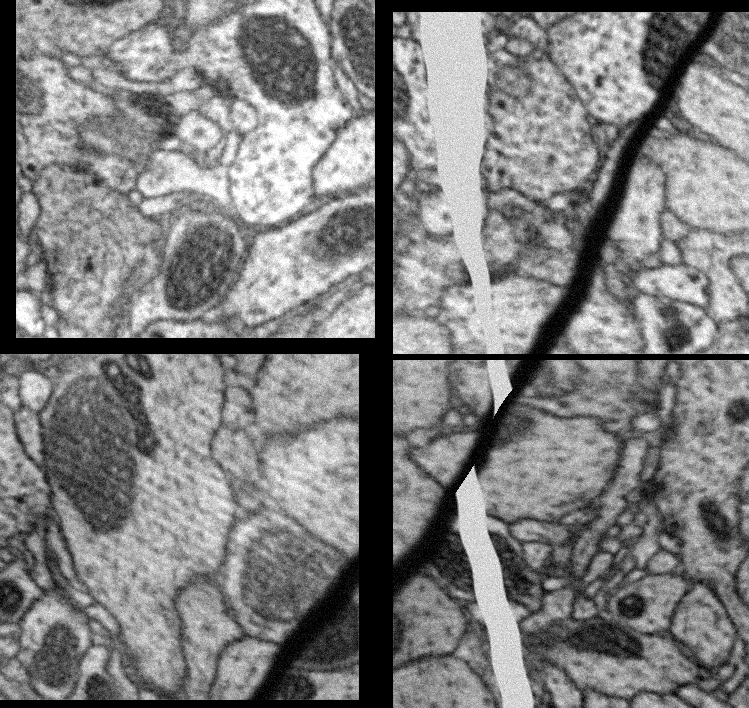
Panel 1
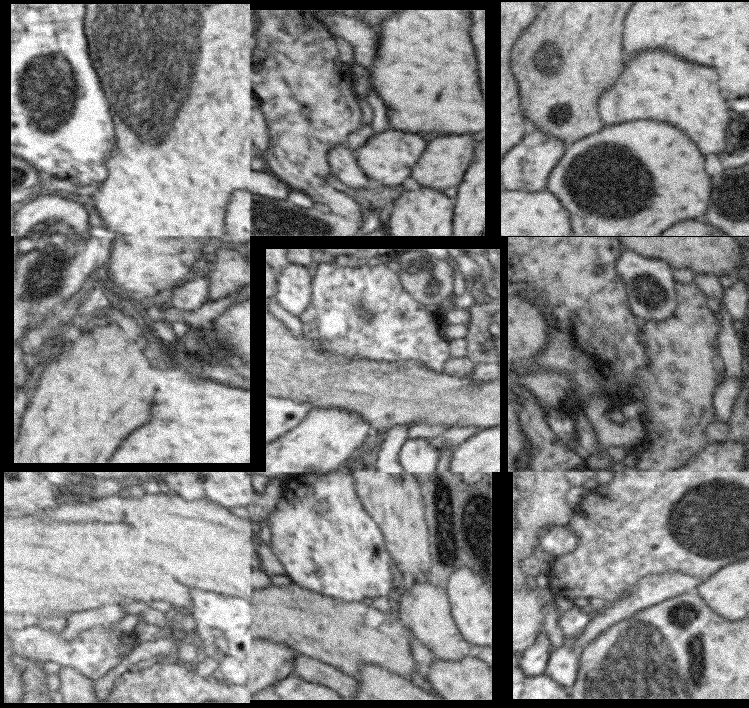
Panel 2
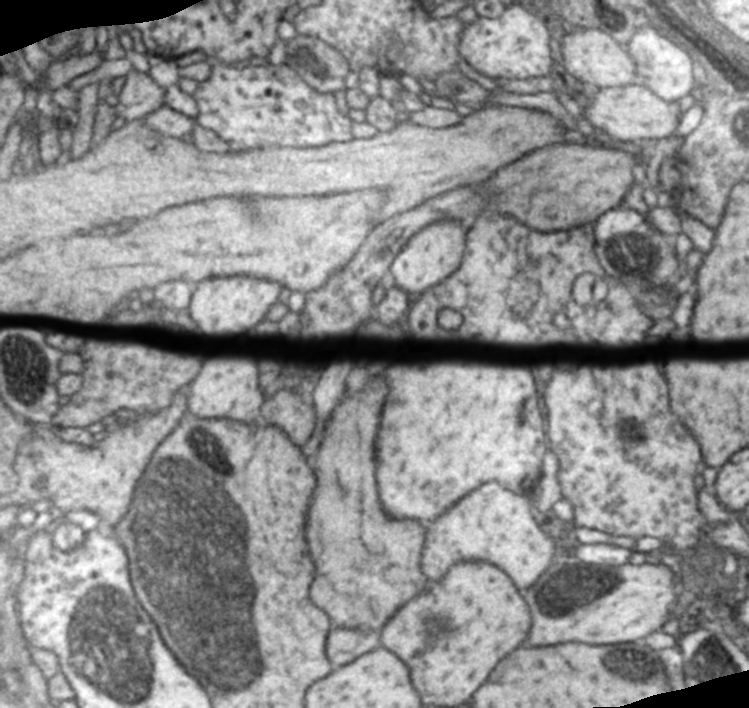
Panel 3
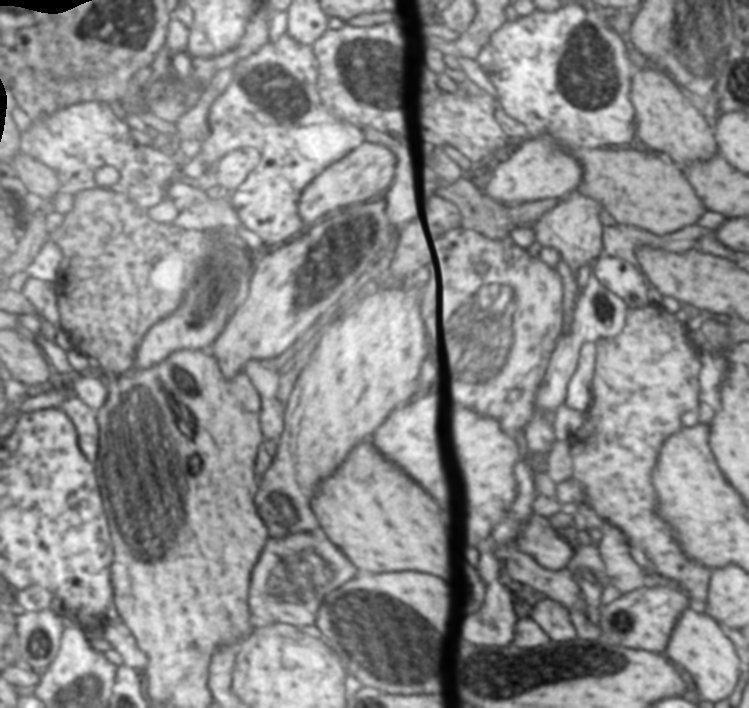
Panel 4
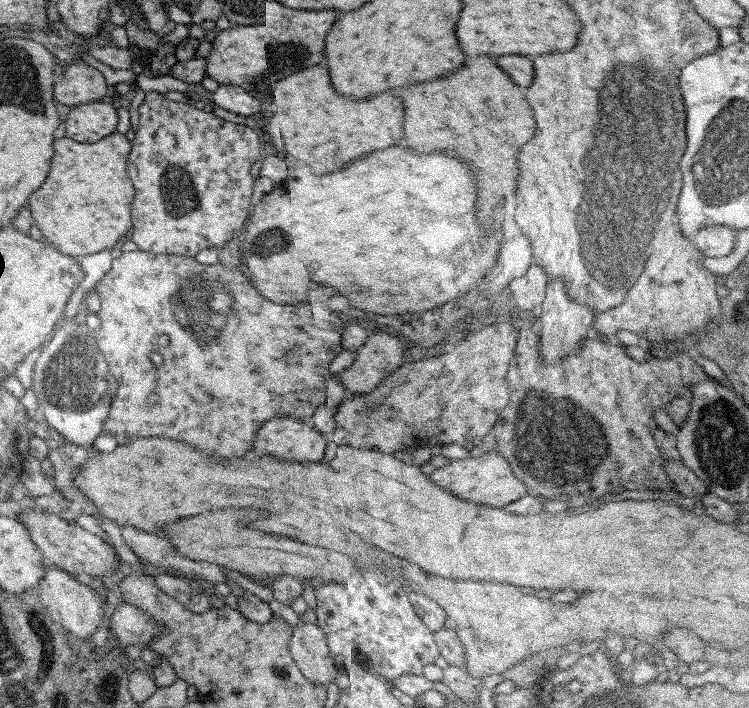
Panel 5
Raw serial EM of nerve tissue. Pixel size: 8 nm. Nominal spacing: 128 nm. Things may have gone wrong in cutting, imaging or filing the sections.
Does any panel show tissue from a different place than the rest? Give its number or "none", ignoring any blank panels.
none

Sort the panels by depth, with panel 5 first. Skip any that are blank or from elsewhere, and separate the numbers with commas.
5, 3, 2, 4, 1

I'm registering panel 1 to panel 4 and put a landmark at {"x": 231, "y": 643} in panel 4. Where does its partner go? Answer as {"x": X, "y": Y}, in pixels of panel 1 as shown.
{"x": 203, "y": 649}

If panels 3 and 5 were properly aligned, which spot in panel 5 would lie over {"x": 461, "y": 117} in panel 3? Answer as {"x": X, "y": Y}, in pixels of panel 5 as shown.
{"x": 204, "y": 573}

